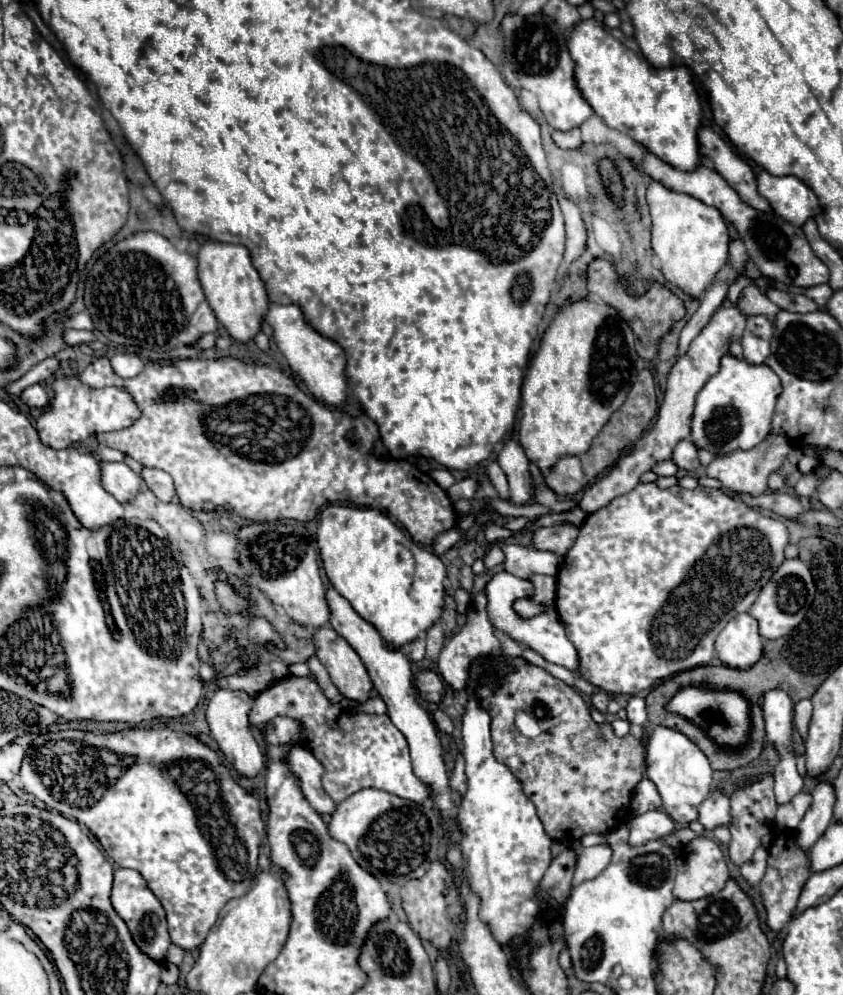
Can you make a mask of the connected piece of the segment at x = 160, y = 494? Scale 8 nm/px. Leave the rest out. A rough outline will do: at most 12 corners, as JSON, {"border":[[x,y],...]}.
{"border":[[142,469],[148,489],[164,503],[176,497],[172,477],[160,469]]}

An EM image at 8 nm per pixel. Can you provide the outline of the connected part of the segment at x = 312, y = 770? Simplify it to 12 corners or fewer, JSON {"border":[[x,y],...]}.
{"border":[[300,745],[284,757],[306,801],[318,813],[336,803],[322,789],[320,761]]}

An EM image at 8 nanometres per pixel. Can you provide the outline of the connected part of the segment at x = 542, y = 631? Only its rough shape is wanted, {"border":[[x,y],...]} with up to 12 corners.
{"border":[[506,571],[484,585],[492,627],[548,663],[578,669],[554,607],[522,617],[534,583]]}

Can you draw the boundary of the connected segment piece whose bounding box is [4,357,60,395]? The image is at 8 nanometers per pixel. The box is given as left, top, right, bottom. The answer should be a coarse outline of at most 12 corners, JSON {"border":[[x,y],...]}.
{"border":[[56,357],[34,365],[24,377],[4,387],[20,395],[22,389],[44,383],[60,369]]}

